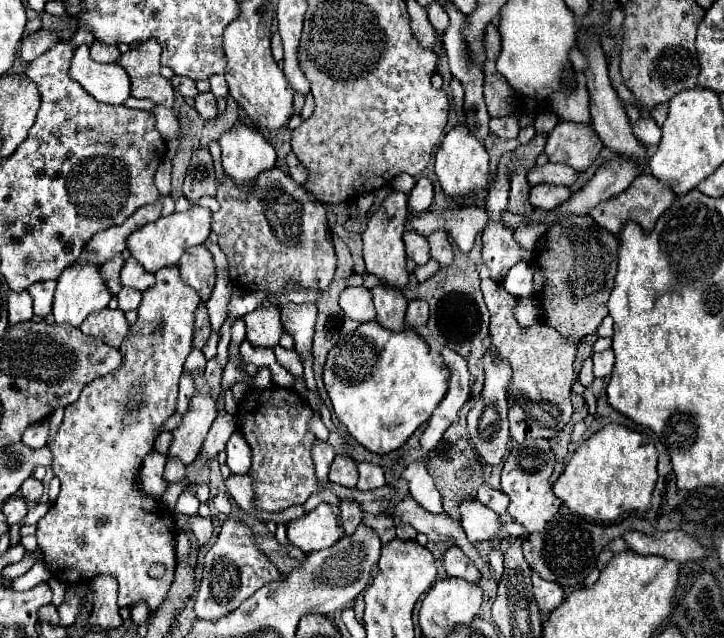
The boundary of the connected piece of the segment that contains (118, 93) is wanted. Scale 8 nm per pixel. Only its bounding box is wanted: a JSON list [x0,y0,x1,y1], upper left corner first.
[69,45,131,105]

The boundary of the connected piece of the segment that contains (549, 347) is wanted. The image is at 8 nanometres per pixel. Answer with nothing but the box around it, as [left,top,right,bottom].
[481,279,575,443]

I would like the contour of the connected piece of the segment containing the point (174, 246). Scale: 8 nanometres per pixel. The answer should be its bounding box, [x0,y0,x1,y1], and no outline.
[127,205,211,273]

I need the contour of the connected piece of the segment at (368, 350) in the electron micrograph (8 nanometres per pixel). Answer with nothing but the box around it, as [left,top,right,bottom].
[323,321,449,453]

